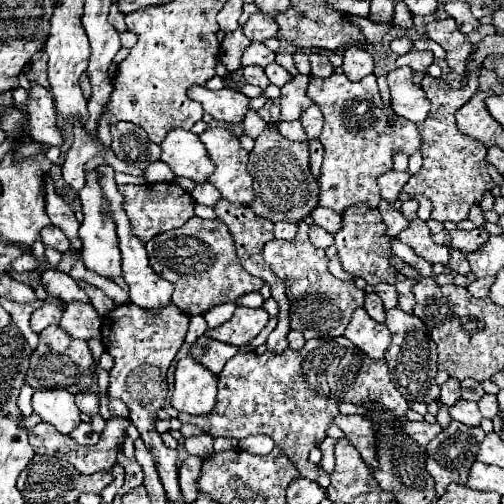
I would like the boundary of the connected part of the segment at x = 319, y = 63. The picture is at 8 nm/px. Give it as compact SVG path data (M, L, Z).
M310 54L310 64L312 64L312 76L330 76L334 72L332 64L328 62L328 56L324 54Z

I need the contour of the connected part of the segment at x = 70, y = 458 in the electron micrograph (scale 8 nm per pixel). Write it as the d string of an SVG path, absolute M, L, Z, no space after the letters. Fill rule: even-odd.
M110 418L110 420L106 422L104 432L100 434L98 444L94 444L94 446L82 446L82 444L78 444L74 438L56 432L56 430L54 430L50 424L46 424L46 422L36 424L36 426L28 432L28 438L30 438L30 444L32 444L32 448L34 448L36 454L56 456L56 458L60 458L60 460L70 462L70 464L72 464L78 472L82 472L82 474L94 474L94 472L100 472L100 470L110 470L110 468L116 464L118 446L124 442L124 438L126 438L126 428L128 428L128 426L130 426L128 418Z

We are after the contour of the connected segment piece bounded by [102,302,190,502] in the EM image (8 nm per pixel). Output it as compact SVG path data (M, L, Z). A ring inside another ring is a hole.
M132 302L116 306L112 312L104 316L104 322L102 322L102 342L106 346L106 352L114 358L114 368L110 370L108 396L120 398L128 406L130 420L138 428L140 438L144 440L146 448L154 456L160 480L164 484L164 490L170 502L176 502L182 498L180 486L178 486L178 452L164 446L154 426L154 420L156 420L158 408L162 408L162 404L166 402L166 396L168 396L166 372L184 342L188 322L190 322L190 316L184 314L174 304L164 306L164 310L160 310L160 318L152 322L152 318L148 318L148 310L138 310Z

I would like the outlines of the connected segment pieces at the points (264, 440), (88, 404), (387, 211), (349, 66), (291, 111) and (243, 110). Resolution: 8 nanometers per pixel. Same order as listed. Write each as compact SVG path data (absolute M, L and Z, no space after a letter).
M248 436L248 438L244 438L244 440L240 440L240 448L242 450L246 450L246 452L250 452L250 454L268 454L268 452L272 452L272 448L274 448L274 442L272 442L272 438L268 438L268 436Z
M84 392L84 394L76 394L76 404L78 404L80 412L84 412L84 414L88 414L88 416L94 416L94 414L98 414L100 398L98 398L98 394Z
M384 200L380 201L378 212L382 216L382 222L386 226L386 232L390 234L390 238L394 238L394 236L398 236L402 230L408 227L409 222L401 212L394 210L394 206L388 206L388 204L382 206L382 204L384 204Z
M350 46L344 52L344 64L342 64L342 68L344 68L344 74L352 82L356 82L356 80L362 80L364 76L372 74L374 68L376 68L376 62L374 62L374 58L372 58L370 52L366 52L366 50L358 48L358 46Z
M294 76L282 90L280 96L280 121L290 121L291 119L299 119L302 110L306 110L312 100L306 98L306 84L308 84L308 76Z
M192 86L188 90L188 96L200 102L204 106L204 112L208 112L214 120L226 124L240 124L250 110L250 98L230 88L210 92L204 86Z

